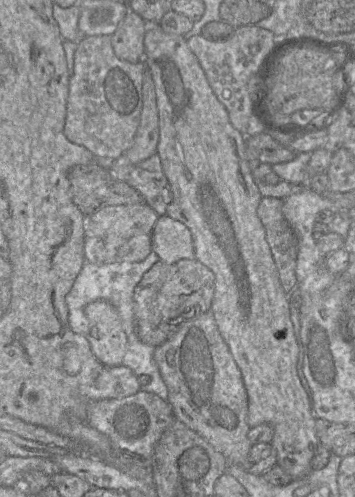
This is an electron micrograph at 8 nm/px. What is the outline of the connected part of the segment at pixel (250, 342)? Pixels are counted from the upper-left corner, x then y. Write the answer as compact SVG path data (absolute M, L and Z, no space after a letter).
M149 23L144 36L144 48L145 52L143 61L150 71L154 82L159 116L159 141L157 145L157 154L161 159L163 172L169 181L171 189L171 202L167 207L166 214L188 227L193 238L195 258L207 266L215 275L215 292L211 312L214 316L218 330L225 343L228 345L230 353L232 354L242 375L248 397L248 425L250 428L262 423L271 425L274 429L274 436L271 444L277 452L277 465L289 474L293 480L304 478L313 471L311 461L318 446L320 445L316 433L316 416L298 376L297 362L299 349L290 318L290 298L289 294L286 294L282 288L279 273L266 239L265 228L257 214L257 208L263 196L259 191L247 160L245 136L231 124L226 107L214 94L197 57L188 46L188 40L186 40L183 36L164 32L159 23Z

